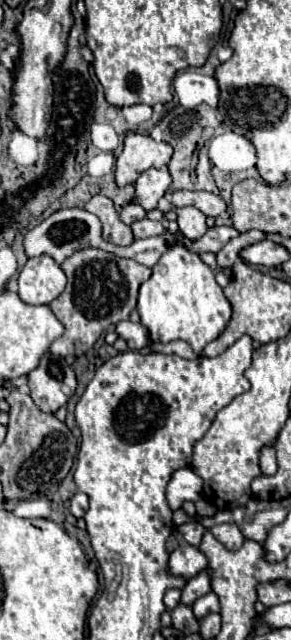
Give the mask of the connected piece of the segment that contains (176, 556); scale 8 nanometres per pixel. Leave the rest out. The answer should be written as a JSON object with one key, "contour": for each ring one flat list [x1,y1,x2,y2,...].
{"contour":[[183,543,179,545,171,555,169,555,169,573,175,577,183,577,183,579,191,579,195,575,199,575,203,569,207,567,207,559,205,555]]}

